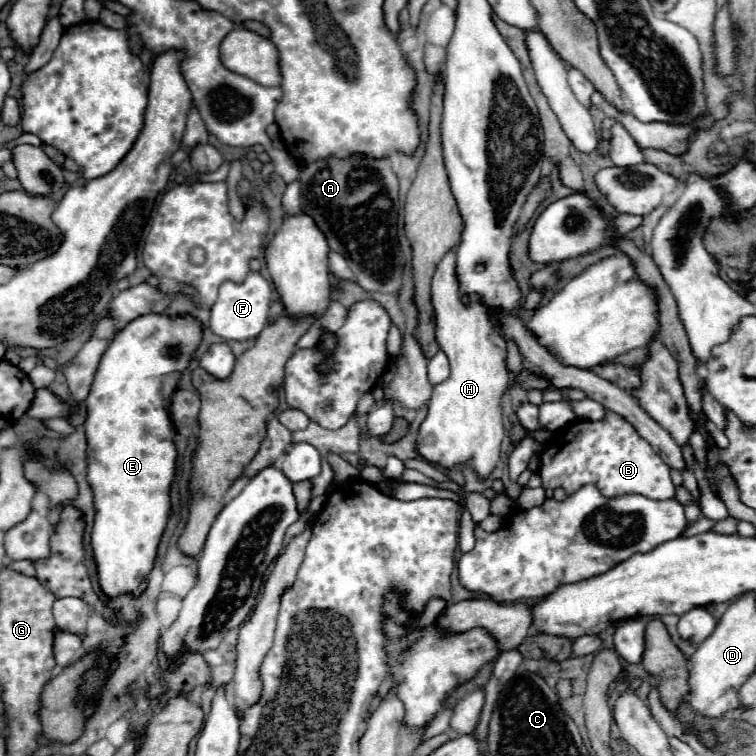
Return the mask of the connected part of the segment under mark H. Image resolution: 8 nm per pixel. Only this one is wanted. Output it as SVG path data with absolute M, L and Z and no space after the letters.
M456 251L446 253L440 265L436 267L436 275L432 279L432 307L436 315L436 343L446 353L450 361L450 377L434 387L432 399L428 403L428 415L418 429L416 453L430 463L436 463L448 471L458 467L470 467L478 479L488 479L500 459L500 443L504 437L502 427L502 395L508 389L508 367L506 367L506 341L502 339L496 319L482 305L480 297L470 297L468 303L460 301L458 285L456 285Z

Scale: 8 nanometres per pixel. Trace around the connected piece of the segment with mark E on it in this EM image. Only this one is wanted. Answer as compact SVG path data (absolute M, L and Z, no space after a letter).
M148 313L130 321L104 351L94 375L94 383L84 401L88 409L88 417L84 421L84 433L88 441L86 479L94 493L96 509L90 545L96 563L96 577L106 597L132 593L154 567L156 551L172 509L170 485L176 475L176 447L172 441L174 427L162 392L174 392L177 389L180 371L188 367L200 341L202 327L192 317L166 317Z

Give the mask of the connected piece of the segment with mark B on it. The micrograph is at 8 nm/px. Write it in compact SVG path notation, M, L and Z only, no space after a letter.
M606 411L604 421L584 421L577 420L576 425L570 425L568 429L576 431L564 431L556 433L548 439L548 445L544 447L540 455L540 477L542 477L542 487L544 489L556 489L564 487L566 493L574 493L586 483L592 483L604 493L604 497L620 497L628 493L638 493L648 499L672 499L674 497L674 483L670 479L670 467L660 459L660 455L644 441L624 417L616 417L616 413Z

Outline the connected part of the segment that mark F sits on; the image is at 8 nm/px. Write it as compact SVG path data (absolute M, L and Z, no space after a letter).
M250 271L246 281L240 285L232 281L222 283L218 291L218 299L210 309L212 333L226 341L248 341L258 337L258 333L266 327L266 321L268 321L270 297L272 297L270 283L260 273L254 273L254 271Z

